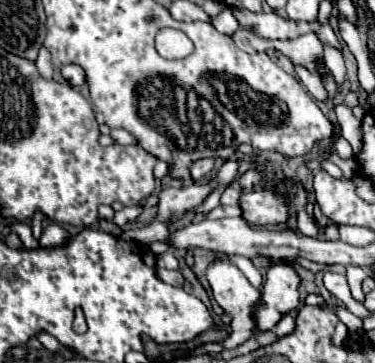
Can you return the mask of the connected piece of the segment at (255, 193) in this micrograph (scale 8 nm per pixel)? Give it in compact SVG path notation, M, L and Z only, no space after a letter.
M247 170L241 178L239 178L239 184L243 186L243 194L241 194L241 210L243 210L243 218L249 222L249 224L285 224L291 216L291 212L297 214L297 224L299 224L299 232L309 236L309 238L317 238L317 240L339 240L339 230L335 224L329 224L325 226L325 236L319 236L319 228L311 222L311 218L307 216L305 212L305 198L307 198L307 192L303 190L303 186L293 186L291 188L291 194L289 196L283 196L283 194L275 194L271 190L255 190L255 186L261 184L261 172L259 170Z

